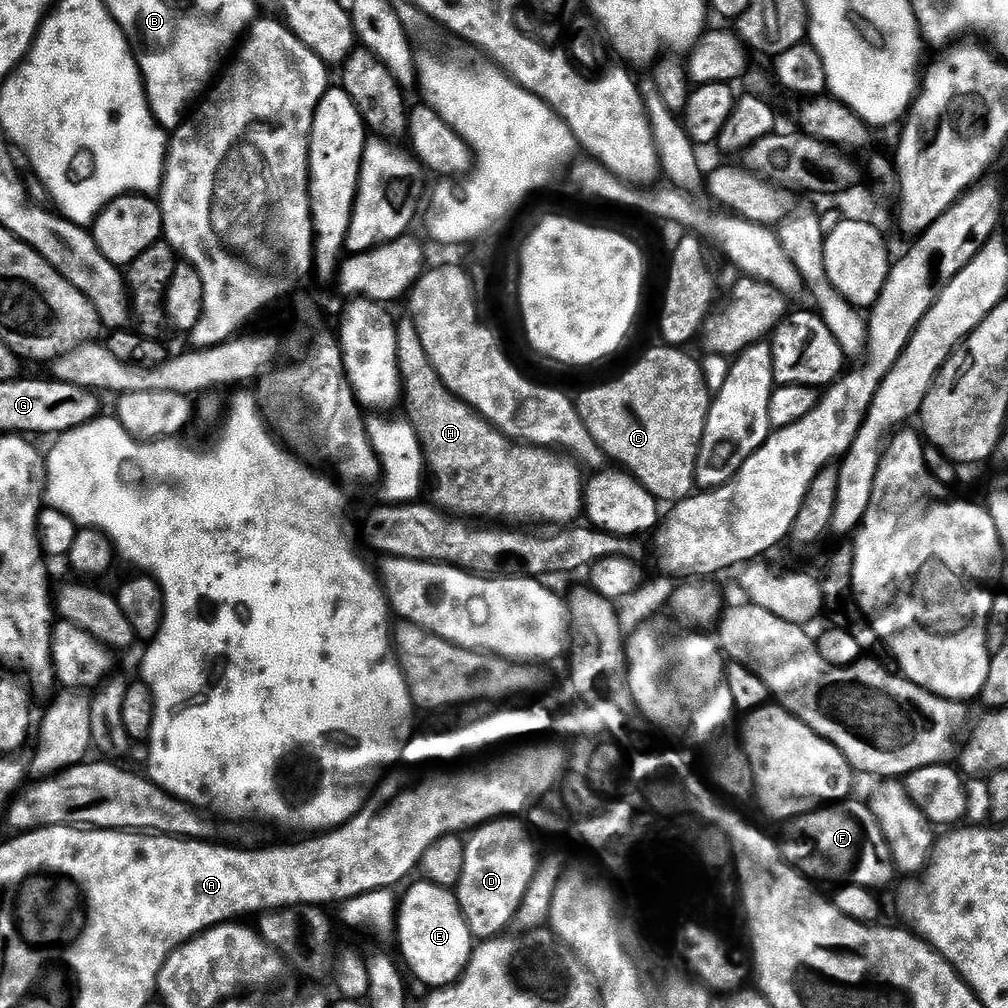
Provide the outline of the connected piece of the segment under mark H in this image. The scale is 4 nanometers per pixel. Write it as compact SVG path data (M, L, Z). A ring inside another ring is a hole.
M404 318L404 321L401 319L399 323L397 323L396 337L398 338L398 370L400 371L400 383L402 385L402 404L403 404L403 407L405 406L408 407L408 413L406 413L406 419L408 423L412 425L413 430L416 431L416 437L418 437L418 439L420 440L420 446L424 453L424 466L426 469L426 476L429 481L432 479L432 497L430 497L430 500L431 500L431 503L435 505L435 507L439 508L440 511L445 514L455 514L457 517L460 517L460 518L472 518L468 516L485 516L485 518L488 519L485 521L488 521L488 522L506 522L502 520L509 520L509 522L512 523L509 525L512 525L512 526L532 526L528 524L556 524L552 526L568 526L568 525L571 525L573 522L579 521L576 519L578 518L581 519L581 516L584 510L584 486L586 483L586 476L585 476L585 473L583 474L580 473L581 465L577 463L577 461L573 459L571 455L561 454L559 451L553 450L551 447L548 447L548 446L537 446L535 444L525 444L518 440L511 440L509 436L507 436L506 434L502 434L498 429L496 429L495 426L491 424L491 422L489 422L488 420L485 420L483 416L478 415L478 413L475 412L472 409L472 407L470 407L469 404L459 400L459 398L457 398L452 393L452 391L450 391L450 389L448 389L447 386L443 382L441 382L441 380L438 378L438 374L434 370L434 366L430 362L430 358L426 354L426 350L424 349L424 347L422 346L422 338L418 338L418 330L414 326L414 322L412 321L411 318Z

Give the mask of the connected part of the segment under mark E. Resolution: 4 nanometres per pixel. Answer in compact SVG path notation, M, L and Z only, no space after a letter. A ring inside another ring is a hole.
M427 882L419 883L399 901L394 936L397 941L400 939L400 952L404 955L403 963L406 968L408 963L407 971L412 971L422 983L429 984L429 989L435 990L445 988L447 984L452 984L463 976L472 957L474 938L470 934L470 926L466 926L466 918L458 906L455 891Z

